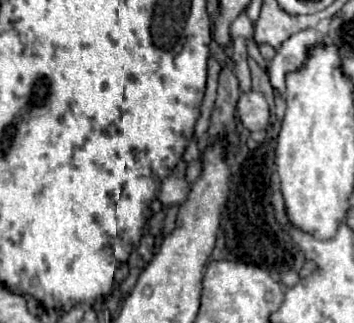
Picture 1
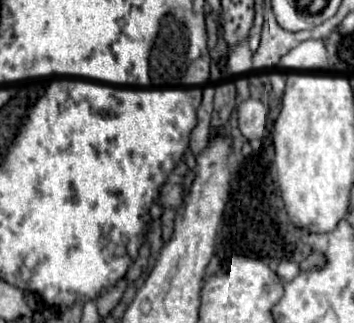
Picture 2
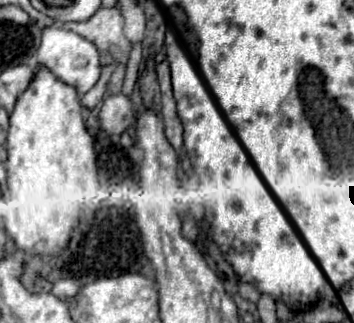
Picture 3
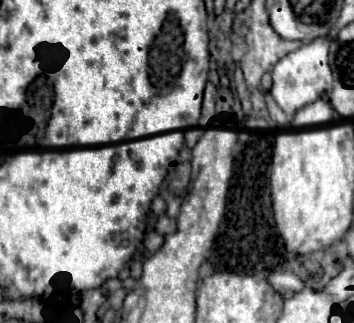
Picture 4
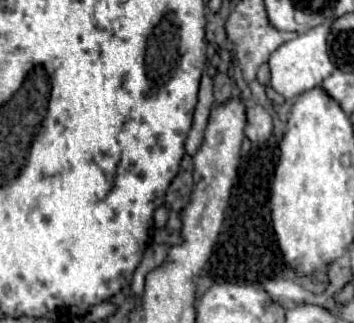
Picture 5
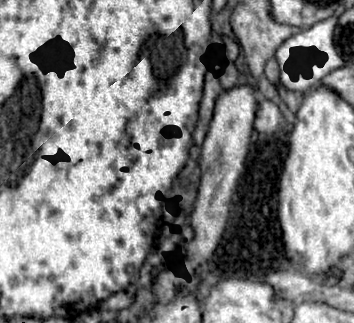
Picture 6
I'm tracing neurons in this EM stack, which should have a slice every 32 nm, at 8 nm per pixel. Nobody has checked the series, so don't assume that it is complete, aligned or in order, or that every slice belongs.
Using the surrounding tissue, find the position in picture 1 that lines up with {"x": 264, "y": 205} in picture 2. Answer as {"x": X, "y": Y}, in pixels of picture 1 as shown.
{"x": 265, "y": 217}

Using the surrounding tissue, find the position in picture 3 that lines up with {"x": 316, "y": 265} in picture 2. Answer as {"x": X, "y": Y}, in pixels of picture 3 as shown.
{"x": 36, "y": 282}

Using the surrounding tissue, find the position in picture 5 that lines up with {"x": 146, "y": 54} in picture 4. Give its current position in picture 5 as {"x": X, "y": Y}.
{"x": 144, "y": 42}

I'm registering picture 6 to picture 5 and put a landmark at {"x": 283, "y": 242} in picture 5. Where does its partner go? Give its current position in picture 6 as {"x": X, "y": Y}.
{"x": 291, "y": 234}

